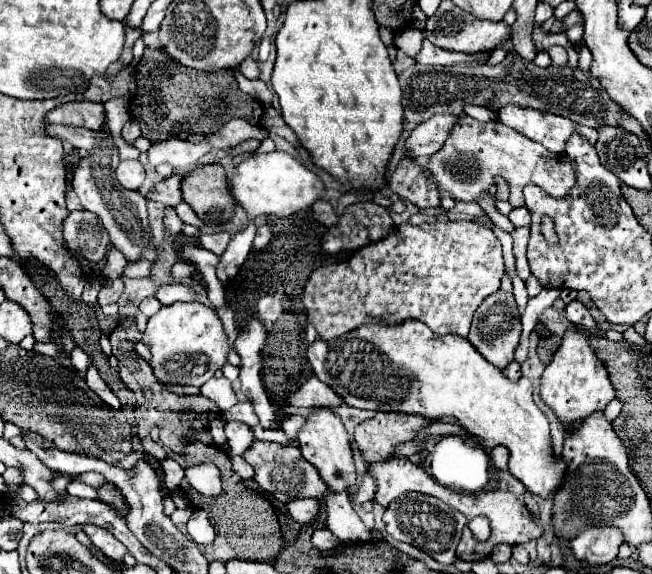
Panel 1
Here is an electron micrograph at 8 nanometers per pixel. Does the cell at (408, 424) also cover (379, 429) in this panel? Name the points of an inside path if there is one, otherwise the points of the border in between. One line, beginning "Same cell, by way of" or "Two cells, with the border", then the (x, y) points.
Same cell, by way of (394, 427)

